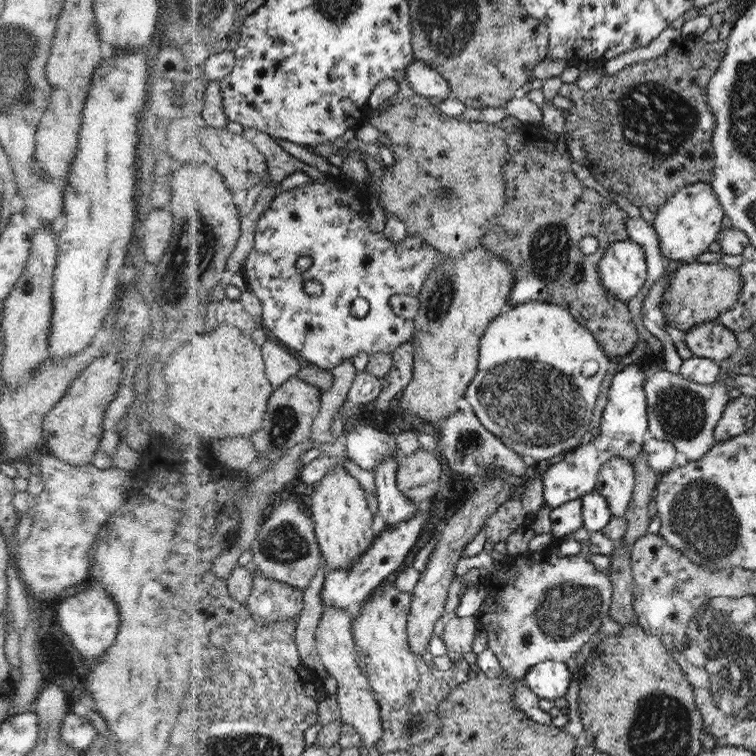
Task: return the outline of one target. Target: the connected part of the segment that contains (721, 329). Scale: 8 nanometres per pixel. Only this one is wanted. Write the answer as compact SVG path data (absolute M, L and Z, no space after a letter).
M710 321L680 334L694 357L721 361L738 350L735 331L718 321Z

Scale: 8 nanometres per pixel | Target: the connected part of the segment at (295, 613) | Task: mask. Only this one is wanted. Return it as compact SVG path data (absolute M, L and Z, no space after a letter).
M262 574L255 576L253 595L247 602L258 621L274 625L299 620L305 604L304 589L294 589Z

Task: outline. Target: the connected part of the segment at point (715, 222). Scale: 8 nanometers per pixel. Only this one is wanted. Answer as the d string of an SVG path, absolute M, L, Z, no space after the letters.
M700 182L678 190L656 213L653 227L664 261L682 260L686 264L708 251L708 246L718 238L724 218L725 210L722 210L723 205L716 195L714 187Z

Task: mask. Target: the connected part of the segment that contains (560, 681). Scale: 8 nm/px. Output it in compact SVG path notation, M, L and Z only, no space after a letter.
M546 661L532 667L523 679L540 699L554 701L565 697L570 686L570 676L572 674L564 662Z

